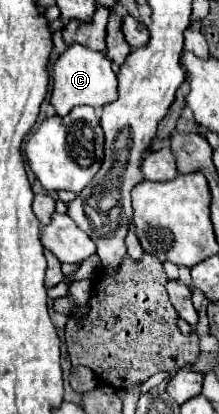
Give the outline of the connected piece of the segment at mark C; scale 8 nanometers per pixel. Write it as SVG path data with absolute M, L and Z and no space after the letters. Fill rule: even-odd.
M84 45L66 47L66 51L52 65L52 77L54 77L54 89L50 103L62 117L70 113L70 109L76 105L104 107L106 103L112 103L118 97L116 73L112 71L110 57L106 57L102 51L92 51Z

